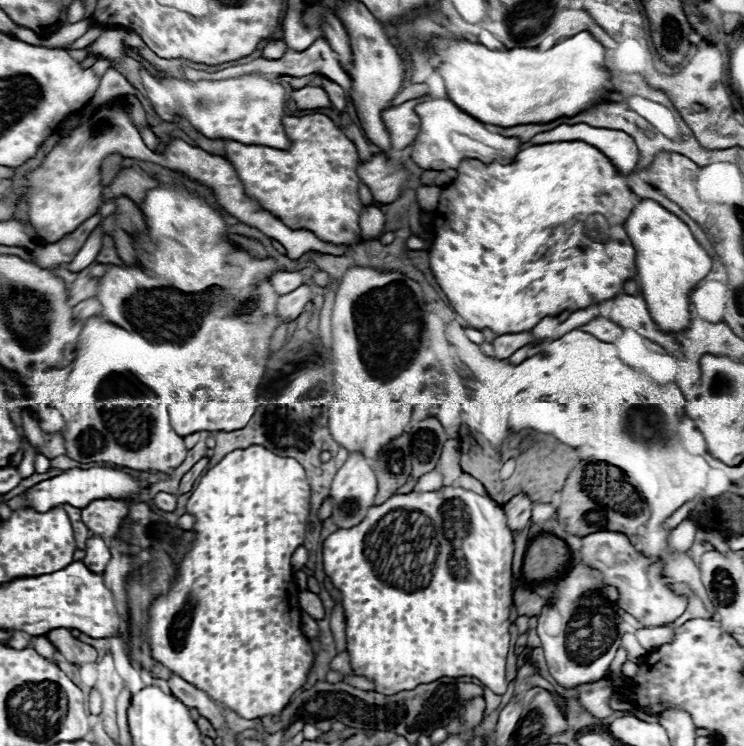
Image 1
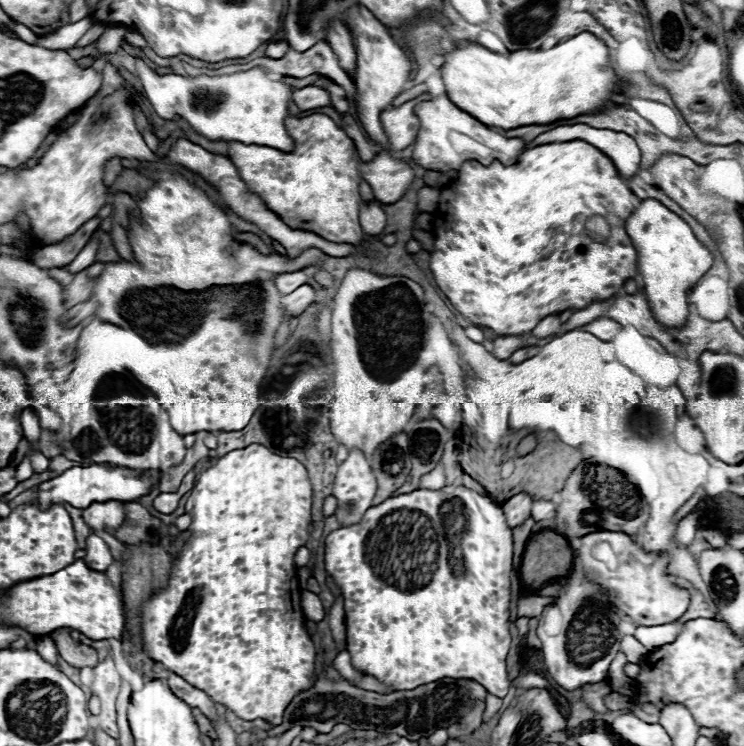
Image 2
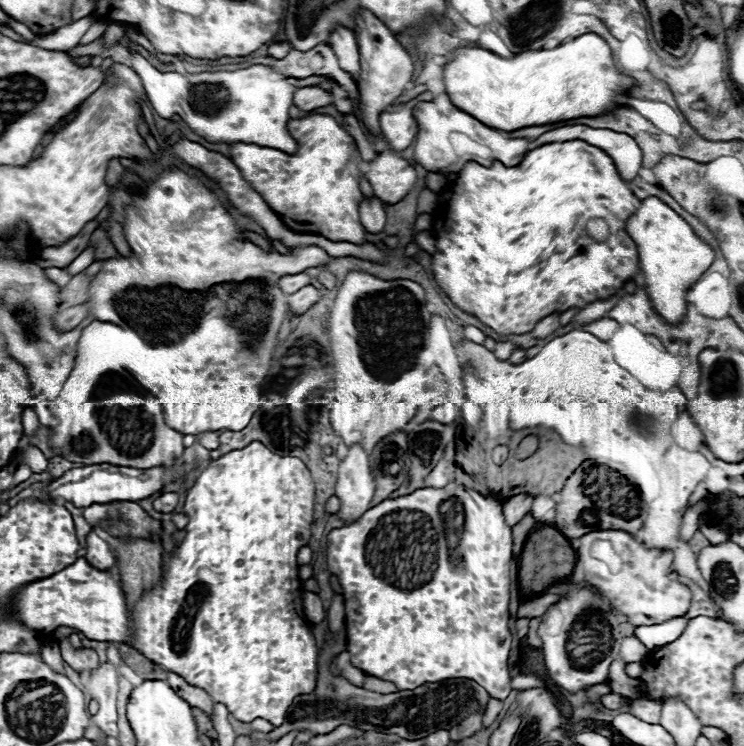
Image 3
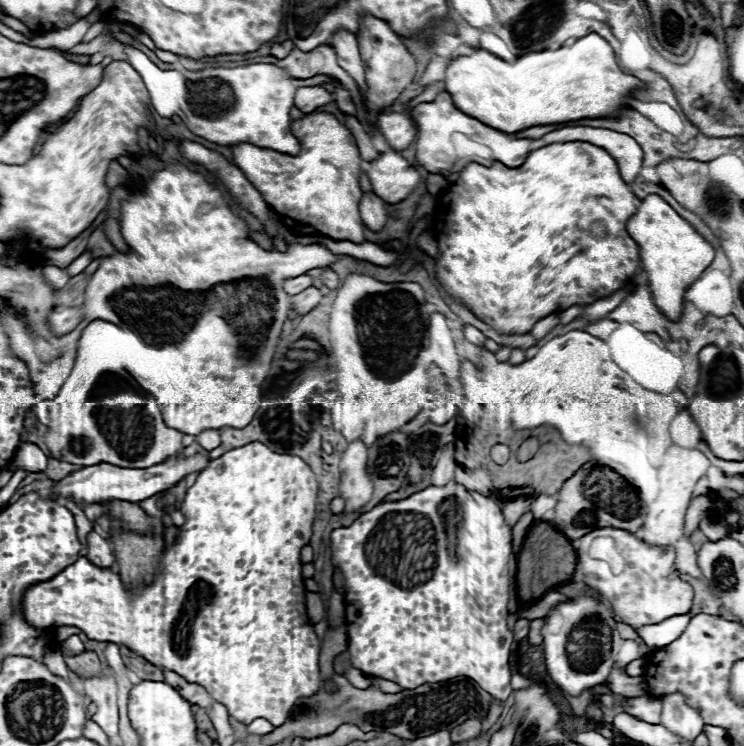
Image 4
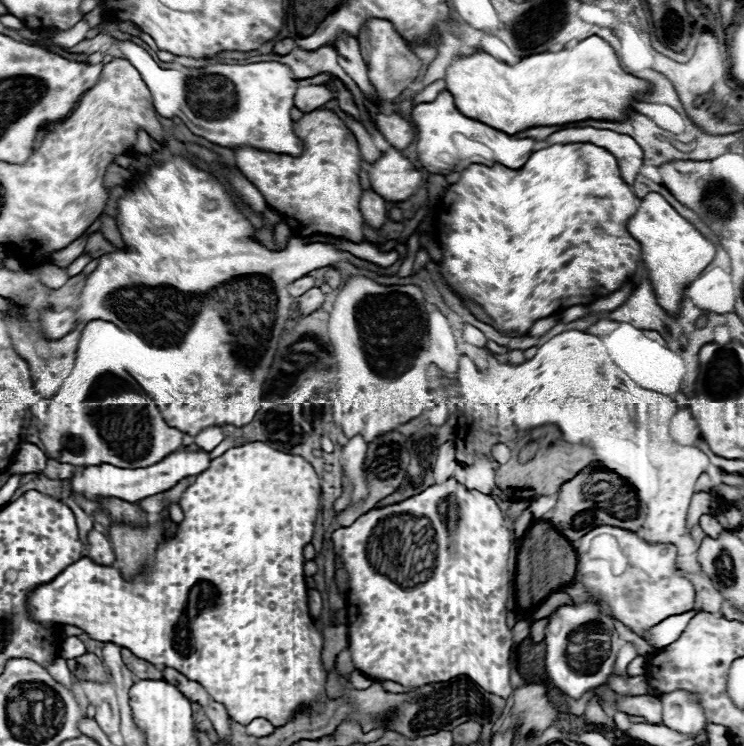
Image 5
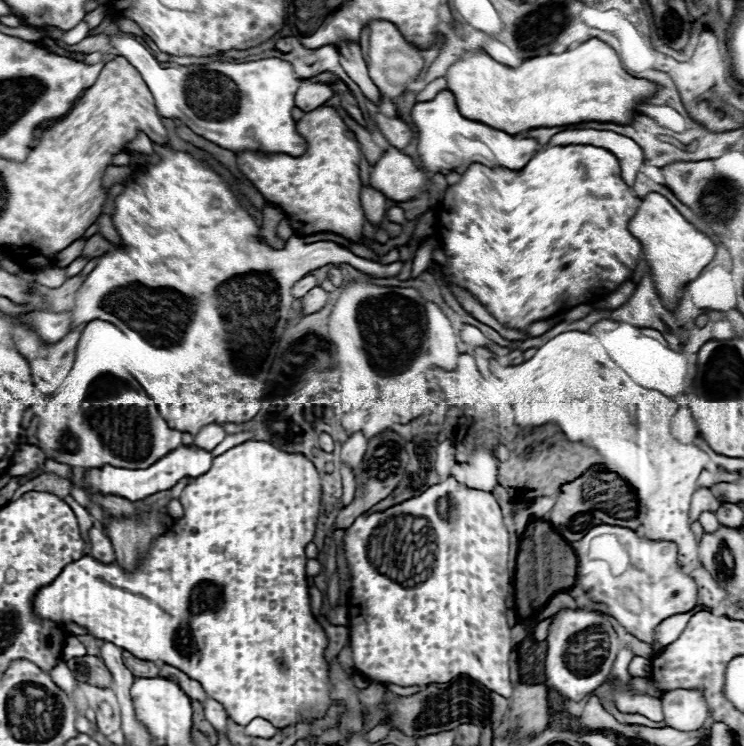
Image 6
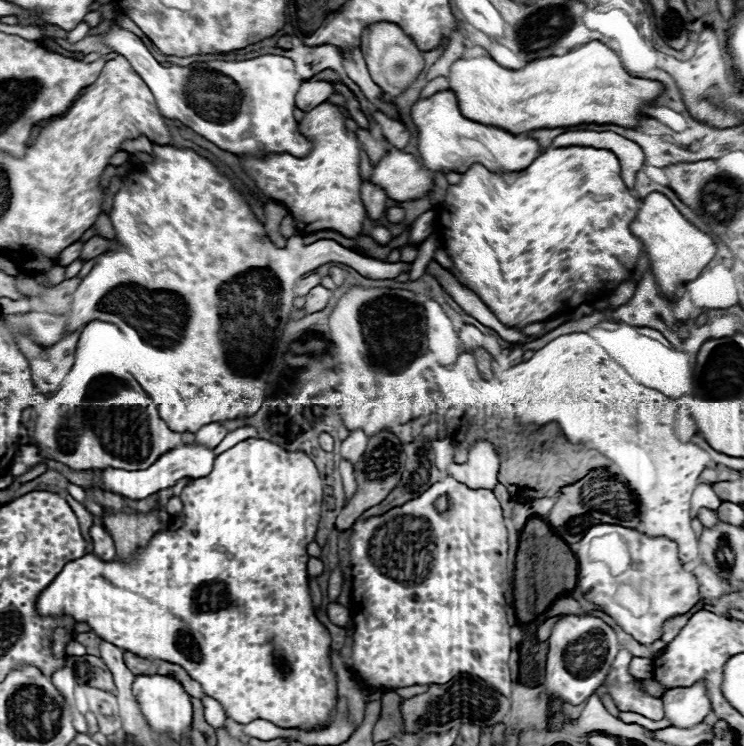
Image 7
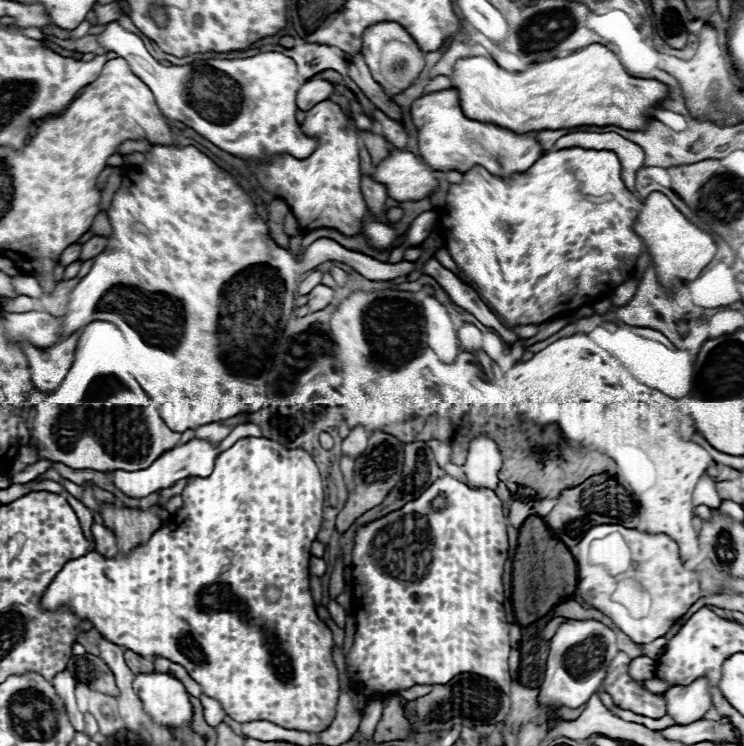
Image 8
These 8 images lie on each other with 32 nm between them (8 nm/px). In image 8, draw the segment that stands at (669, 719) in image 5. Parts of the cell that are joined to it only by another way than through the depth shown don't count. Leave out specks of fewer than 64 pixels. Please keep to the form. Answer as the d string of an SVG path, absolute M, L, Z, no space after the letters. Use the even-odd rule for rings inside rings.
M706 676L696 678L688 686L672 686L666 690L666 708L668 714L678 724L692 724L700 720L712 708L710 680Z

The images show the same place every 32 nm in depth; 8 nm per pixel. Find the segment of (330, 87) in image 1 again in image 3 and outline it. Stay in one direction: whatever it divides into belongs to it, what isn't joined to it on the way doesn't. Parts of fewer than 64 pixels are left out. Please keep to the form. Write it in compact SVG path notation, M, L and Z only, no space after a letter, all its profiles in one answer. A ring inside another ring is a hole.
M332 86L332 98L334 98L334 104L336 104L336 108L340 110L340 112L344 112L344 114L352 114L354 112L354 108L352 108L352 102L350 102L350 98L348 98L348 92L346 90L342 90L340 86Z

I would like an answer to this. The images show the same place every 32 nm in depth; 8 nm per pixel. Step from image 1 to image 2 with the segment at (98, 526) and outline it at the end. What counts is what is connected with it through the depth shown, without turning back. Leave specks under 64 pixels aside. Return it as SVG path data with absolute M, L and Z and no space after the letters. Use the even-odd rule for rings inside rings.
M118 500L94 502L94 504L88 506L88 510L84 510L82 518L86 520L86 524L88 524L92 530L112 532L112 530L116 530L118 524L124 520L122 502L118 502Z

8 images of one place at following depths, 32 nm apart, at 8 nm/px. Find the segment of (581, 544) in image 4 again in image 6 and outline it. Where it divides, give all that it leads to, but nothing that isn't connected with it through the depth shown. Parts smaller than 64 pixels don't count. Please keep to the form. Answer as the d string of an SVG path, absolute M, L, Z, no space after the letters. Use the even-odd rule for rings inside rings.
M600 524L594 526L582 540L574 542L572 548L578 554L576 580L582 590L592 602L604 604L608 614L642 642L652 644L656 638L654 630L662 624L662 620L674 614L684 614L696 606L696 582L682 572L674 542L648 540L630 528Z

